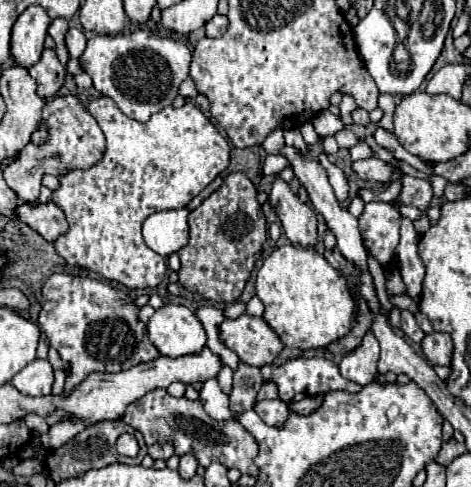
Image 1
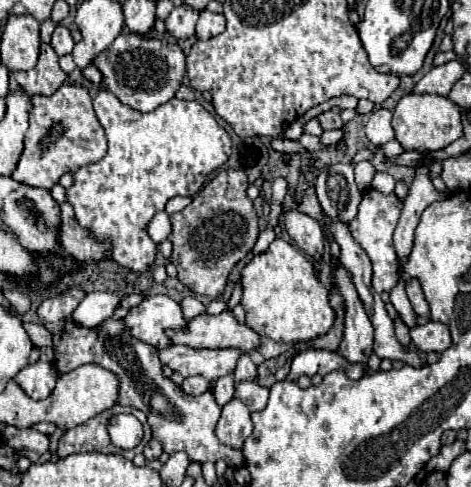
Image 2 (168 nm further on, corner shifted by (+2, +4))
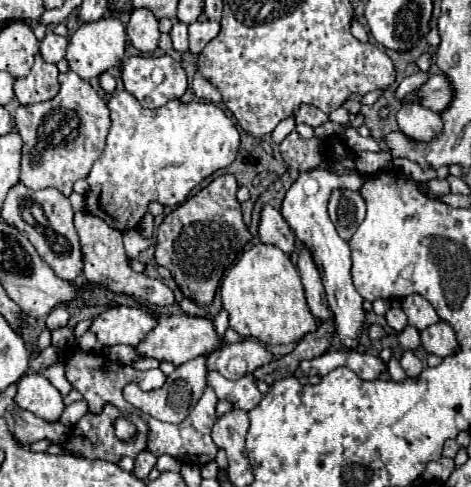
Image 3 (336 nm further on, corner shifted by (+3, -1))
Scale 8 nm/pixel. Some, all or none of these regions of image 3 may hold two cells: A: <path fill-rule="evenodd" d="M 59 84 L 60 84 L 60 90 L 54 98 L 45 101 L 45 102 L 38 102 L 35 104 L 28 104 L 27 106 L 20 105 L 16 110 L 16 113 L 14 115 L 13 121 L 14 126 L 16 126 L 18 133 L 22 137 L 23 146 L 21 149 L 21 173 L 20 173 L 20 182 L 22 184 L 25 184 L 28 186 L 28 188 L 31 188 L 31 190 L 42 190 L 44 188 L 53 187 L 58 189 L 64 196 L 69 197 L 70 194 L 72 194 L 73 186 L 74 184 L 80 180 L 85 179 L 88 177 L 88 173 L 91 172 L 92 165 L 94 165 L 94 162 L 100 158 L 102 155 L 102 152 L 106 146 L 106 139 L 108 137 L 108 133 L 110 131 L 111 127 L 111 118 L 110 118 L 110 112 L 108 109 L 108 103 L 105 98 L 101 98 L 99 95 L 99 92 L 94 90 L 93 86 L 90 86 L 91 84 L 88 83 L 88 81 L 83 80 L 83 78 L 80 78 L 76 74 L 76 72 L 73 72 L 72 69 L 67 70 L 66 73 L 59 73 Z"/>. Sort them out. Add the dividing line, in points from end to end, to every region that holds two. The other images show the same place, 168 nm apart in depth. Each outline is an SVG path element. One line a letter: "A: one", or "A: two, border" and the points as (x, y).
A: one

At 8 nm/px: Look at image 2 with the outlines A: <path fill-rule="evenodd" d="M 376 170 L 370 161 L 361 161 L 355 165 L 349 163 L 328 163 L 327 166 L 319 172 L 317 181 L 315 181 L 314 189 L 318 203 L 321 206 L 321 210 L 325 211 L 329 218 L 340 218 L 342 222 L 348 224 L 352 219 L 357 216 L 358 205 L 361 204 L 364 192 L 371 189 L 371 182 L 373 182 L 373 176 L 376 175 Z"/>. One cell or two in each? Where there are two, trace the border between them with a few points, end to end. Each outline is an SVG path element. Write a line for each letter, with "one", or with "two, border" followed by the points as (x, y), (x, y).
A: two, border (354, 165), (353, 177), (357, 187), (363, 192)

